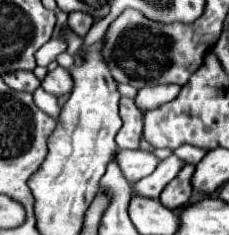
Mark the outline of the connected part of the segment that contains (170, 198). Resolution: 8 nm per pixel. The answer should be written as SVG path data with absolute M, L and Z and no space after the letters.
M185 165L179 175L163 189L161 193L161 203L169 209L181 209L183 205L189 203L191 199L191 175L195 171L195 165Z

